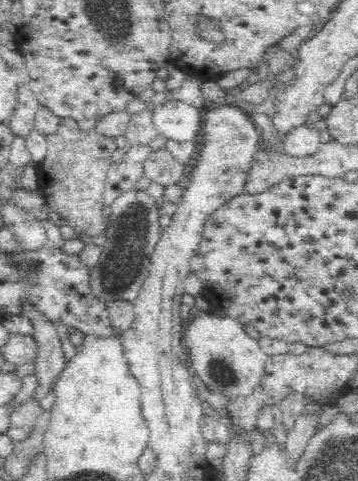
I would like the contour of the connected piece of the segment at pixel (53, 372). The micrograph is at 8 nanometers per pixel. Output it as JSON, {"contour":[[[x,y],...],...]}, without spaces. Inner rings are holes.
{"contour":[[[25,302],[20,306],[20,315],[28,318],[33,325],[33,336],[38,344],[38,355],[35,374],[39,386],[34,394],[43,400],[51,395],[52,384],[65,366],[65,355],[61,349],[61,339],[57,335],[56,322],[50,321],[43,313],[34,308],[33,304]]]}

